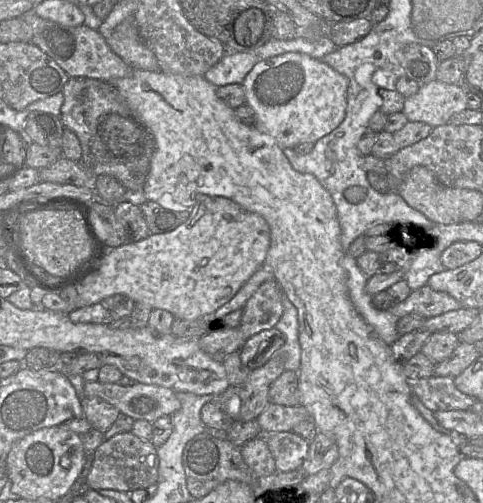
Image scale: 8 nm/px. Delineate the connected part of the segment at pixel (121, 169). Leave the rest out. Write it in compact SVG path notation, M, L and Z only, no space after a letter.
M70 77L62 93L64 102L60 119L63 126L73 131L79 139L82 149L81 163L85 169L94 177L110 175L126 189L142 191L156 148L155 139L131 112L118 91L102 80Z

